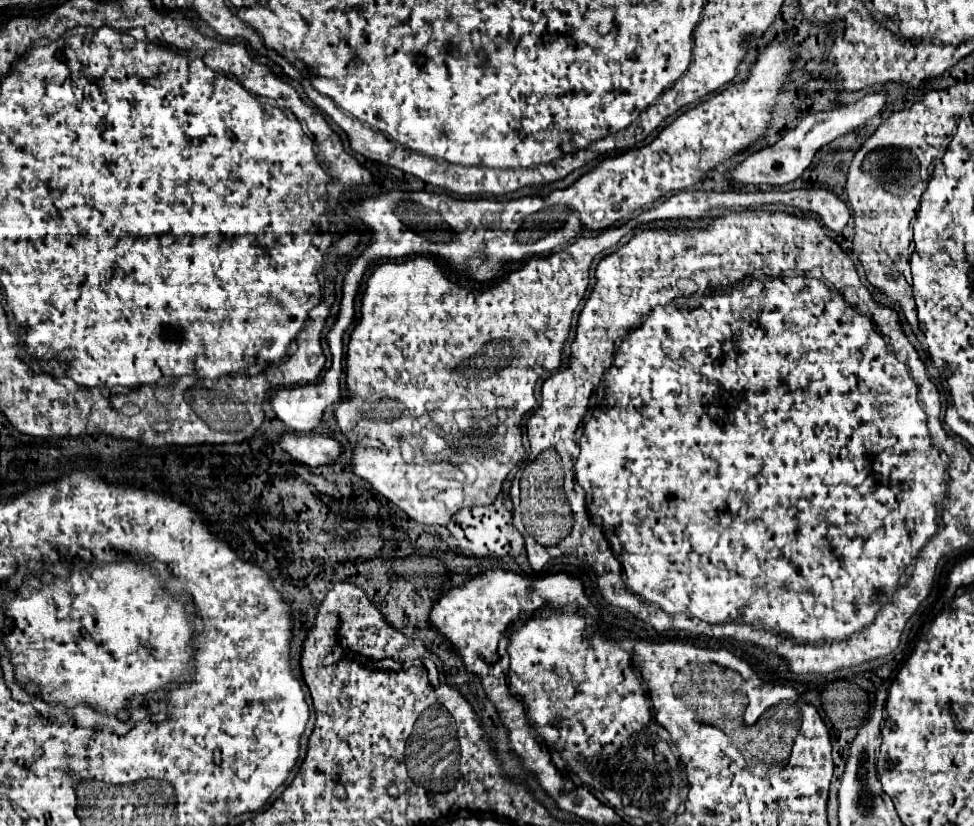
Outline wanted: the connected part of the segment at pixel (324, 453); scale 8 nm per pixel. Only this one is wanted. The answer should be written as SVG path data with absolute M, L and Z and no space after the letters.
M284 434L280 438L282 448L292 454L298 462L306 466L324 466L332 464L342 456L342 444L330 436L298 436L298 434Z

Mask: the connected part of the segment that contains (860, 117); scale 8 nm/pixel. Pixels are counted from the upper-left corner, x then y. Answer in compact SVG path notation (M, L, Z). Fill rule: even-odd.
M868 94L868 96L860 98L854 104L806 116L794 130L786 132L776 144L766 146L766 148L762 148L758 152L752 152L744 162L740 162L738 166L734 166L728 172L730 180L740 182L740 184L770 184L770 186L782 186L782 184L794 182L810 166L814 154L822 146L830 144L836 136L842 136L842 134L854 130L854 128L858 128L868 118L876 116L882 110L884 102L886 102L884 94Z

